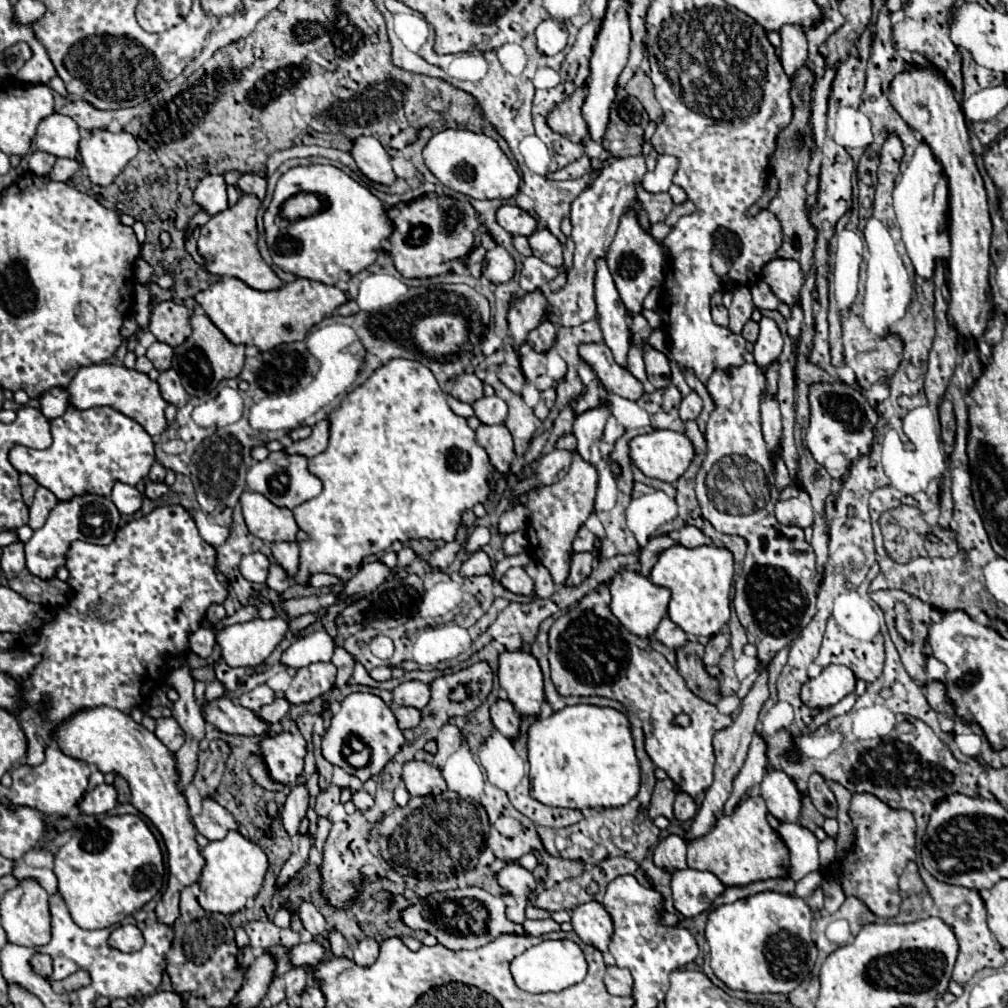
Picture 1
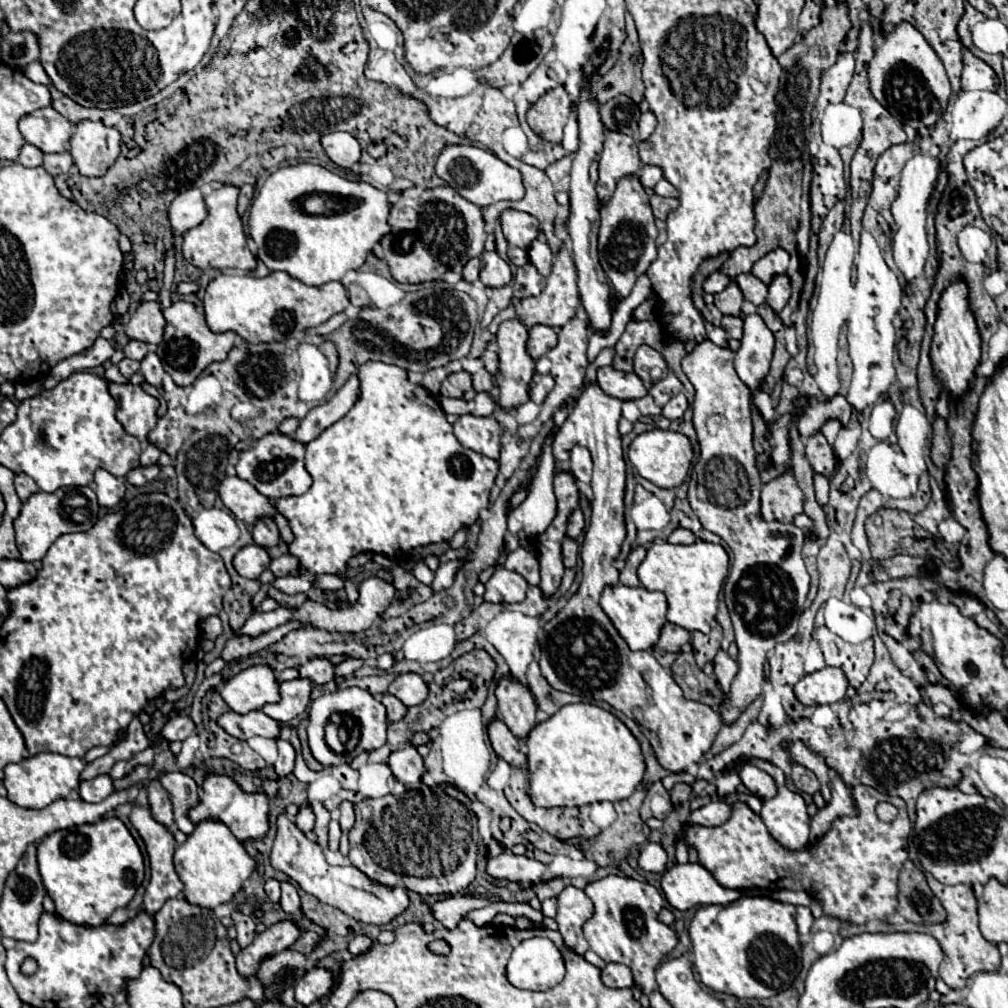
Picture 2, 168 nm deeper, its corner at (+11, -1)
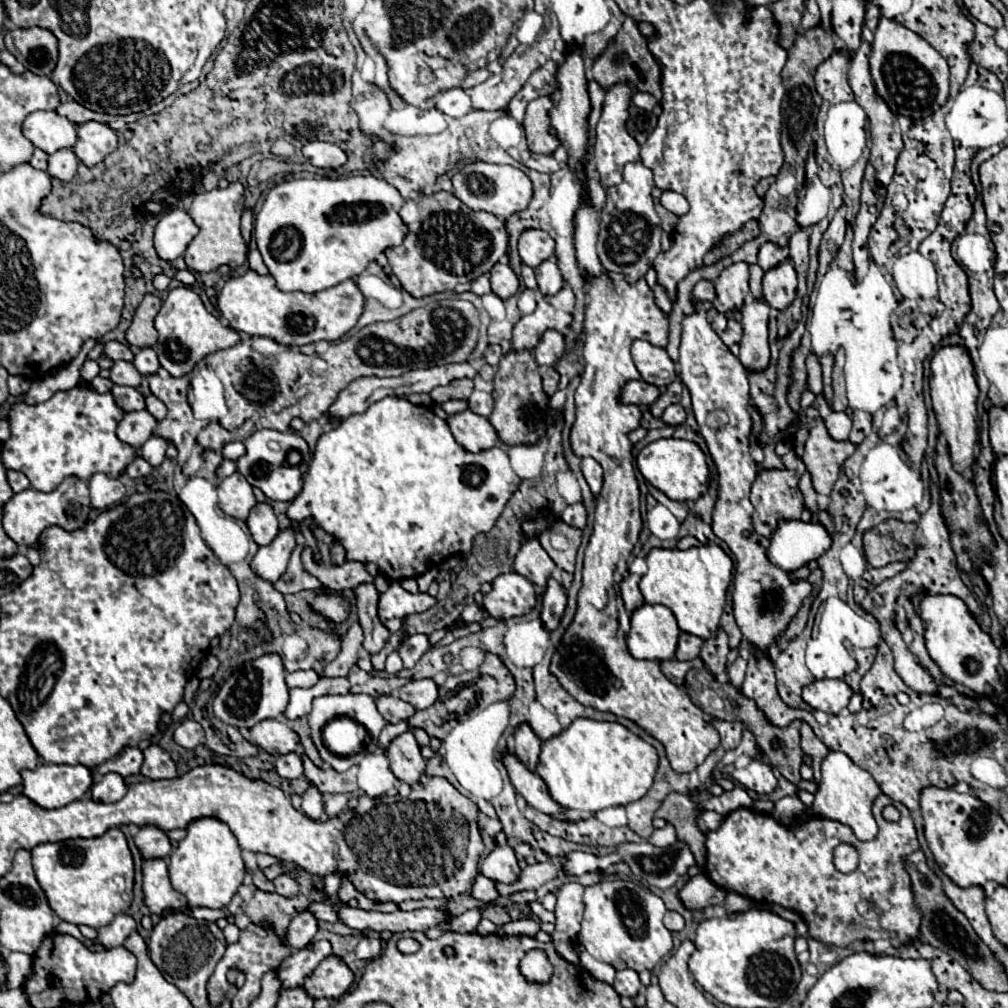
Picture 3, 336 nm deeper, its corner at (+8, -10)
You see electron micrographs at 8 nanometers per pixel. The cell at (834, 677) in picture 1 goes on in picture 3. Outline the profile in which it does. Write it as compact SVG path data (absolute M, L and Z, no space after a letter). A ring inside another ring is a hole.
M815 680L807 688L803 688L803 700L813 710L823 710L829 714L837 714L849 704L853 690L843 680Z

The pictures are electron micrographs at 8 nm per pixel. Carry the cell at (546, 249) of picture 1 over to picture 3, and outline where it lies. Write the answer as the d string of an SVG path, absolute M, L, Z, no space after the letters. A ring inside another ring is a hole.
M545 260L535 268L541 294L557 294L563 288L563 276L553 260Z

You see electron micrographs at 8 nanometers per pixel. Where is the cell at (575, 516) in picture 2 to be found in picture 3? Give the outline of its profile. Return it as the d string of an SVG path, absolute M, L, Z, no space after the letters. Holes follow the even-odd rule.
M577 502L577 504L571 504L571 506L567 506L567 508L563 510L563 516L561 516L561 520L563 520L565 524L571 524L573 528L579 528L579 530L583 530L583 528L585 528L585 522L587 522L587 514L585 514L585 508L583 508L583 504L581 504L581 502Z

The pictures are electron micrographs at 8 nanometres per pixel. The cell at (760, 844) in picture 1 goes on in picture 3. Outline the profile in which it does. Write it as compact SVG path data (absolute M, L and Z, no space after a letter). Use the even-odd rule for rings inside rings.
M879 794L873 804L873 814L879 834L871 842L861 842L849 826L835 820L811 818L797 828L787 828L763 812L751 808L733 810L725 816L719 830L707 832L705 874L727 892L741 894L755 902L781 904L799 912L809 924L809 936L825 944L849 946L855 940L885 938L891 940L893 946L901 946L919 936L921 914L915 908L911 882L903 862L905 854L919 850L919 842L911 814L901 802L893 802L889 796ZM887 804L893 804L901 812L899 822L887 822L881 816L881 810ZM843 842L857 850L861 862L861 868L849 874L843 874L833 866L833 850ZM861 900L881 908L879 916L873 920L863 918L857 912Z

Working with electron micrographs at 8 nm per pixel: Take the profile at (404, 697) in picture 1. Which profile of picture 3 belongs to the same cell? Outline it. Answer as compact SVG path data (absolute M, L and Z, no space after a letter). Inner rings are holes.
M409 680L399 690L399 698L409 702L415 710L425 710L437 700L437 684L433 680Z

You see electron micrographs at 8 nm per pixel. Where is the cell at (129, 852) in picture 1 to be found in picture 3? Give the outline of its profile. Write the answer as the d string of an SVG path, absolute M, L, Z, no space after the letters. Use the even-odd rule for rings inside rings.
M119 828L107 830L103 836L97 838L75 838L75 840L65 840L65 842L55 842L55 844L39 844L31 850L33 856L33 868L35 876L41 884L41 888L47 894L49 906L53 912L75 926L91 926L91 928L103 928L113 922L117 914L123 914L129 910L133 902L133 880L135 880L135 866L133 866L133 856L127 846L127 838Z

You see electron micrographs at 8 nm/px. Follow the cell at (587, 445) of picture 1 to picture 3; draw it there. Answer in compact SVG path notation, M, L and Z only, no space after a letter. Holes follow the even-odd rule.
M583 458L581 460L581 472L583 472L583 476L585 476L585 480L587 480L593 496L597 496L599 490L601 490L601 484L603 484L601 464L597 460L593 460L593 458Z

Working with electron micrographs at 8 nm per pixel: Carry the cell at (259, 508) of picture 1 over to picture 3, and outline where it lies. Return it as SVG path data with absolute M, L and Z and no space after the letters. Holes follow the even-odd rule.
M239 472L225 478L217 486L217 492L219 492L219 508L227 516L233 516L237 520L247 520L251 508L255 508L257 504L251 484Z

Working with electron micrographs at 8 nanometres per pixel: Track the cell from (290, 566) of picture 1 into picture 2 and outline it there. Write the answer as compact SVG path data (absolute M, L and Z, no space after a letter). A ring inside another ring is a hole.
M260 517L254 525L252 525L252 537L254 537L254 543L262 545L262 547L272 547L278 543L280 539L280 533L278 533L278 527L274 523L274 519L270 517Z

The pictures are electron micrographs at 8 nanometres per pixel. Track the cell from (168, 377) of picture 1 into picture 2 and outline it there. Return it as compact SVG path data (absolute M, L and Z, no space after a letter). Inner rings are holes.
M148 353L142 361L140 361L140 373L144 375L144 379L154 385L156 389L160 389L160 383L162 383L162 375L164 375L164 367L162 367L162 361L158 359L156 353Z

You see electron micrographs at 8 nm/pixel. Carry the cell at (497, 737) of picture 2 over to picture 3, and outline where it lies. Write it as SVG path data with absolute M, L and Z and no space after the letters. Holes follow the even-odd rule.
M509 750L503 752L503 764L509 772L511 784L515 786L515 790L527 800L527 804L531 804L533 808L551 814L555 818L567 818L565 812L561 810L561 806L557 802L553 802L553 798L547 792L547 786L543 784L541 776L531 772L529 768L523 766L523 762Z

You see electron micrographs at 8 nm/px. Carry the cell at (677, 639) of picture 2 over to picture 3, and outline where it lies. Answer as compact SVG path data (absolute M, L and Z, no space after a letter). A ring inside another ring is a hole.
M681 632L679 636L679 642L677 642L677 650L675 650L675 658L677 660L693 660L699 656L699 650L701 650L701 644L703 640L693 636L693 634L687 634L687 632Z

